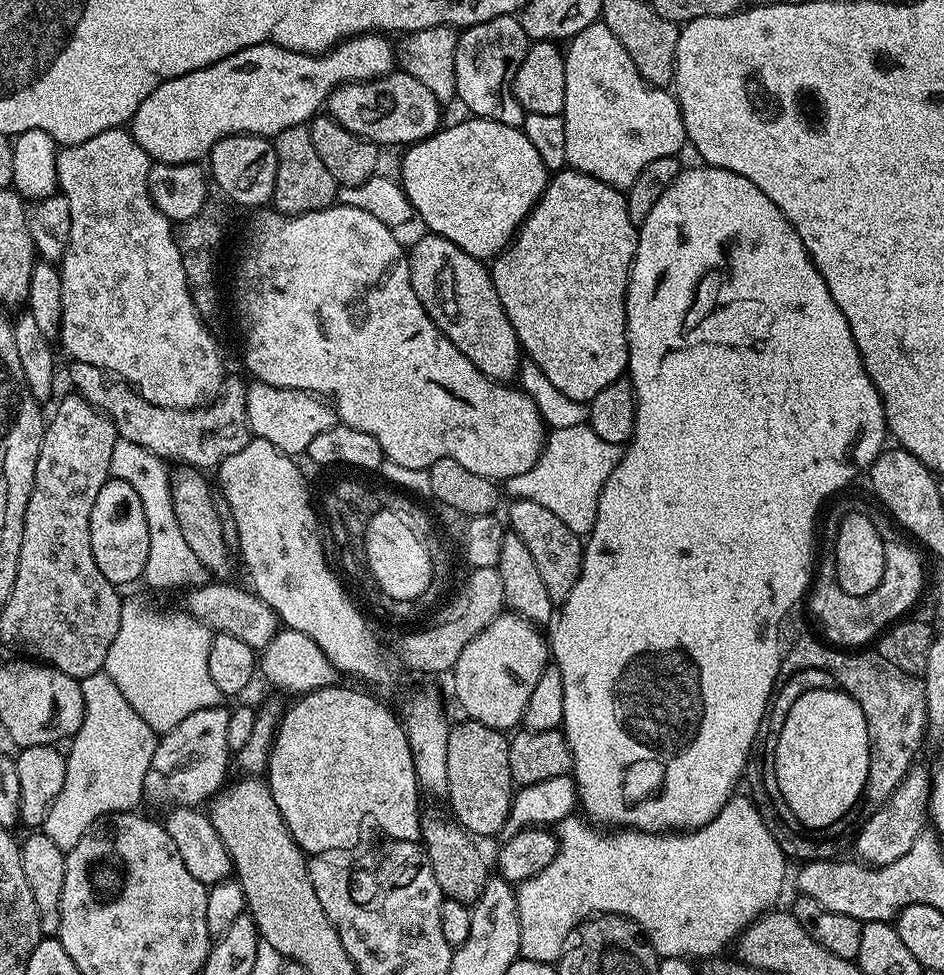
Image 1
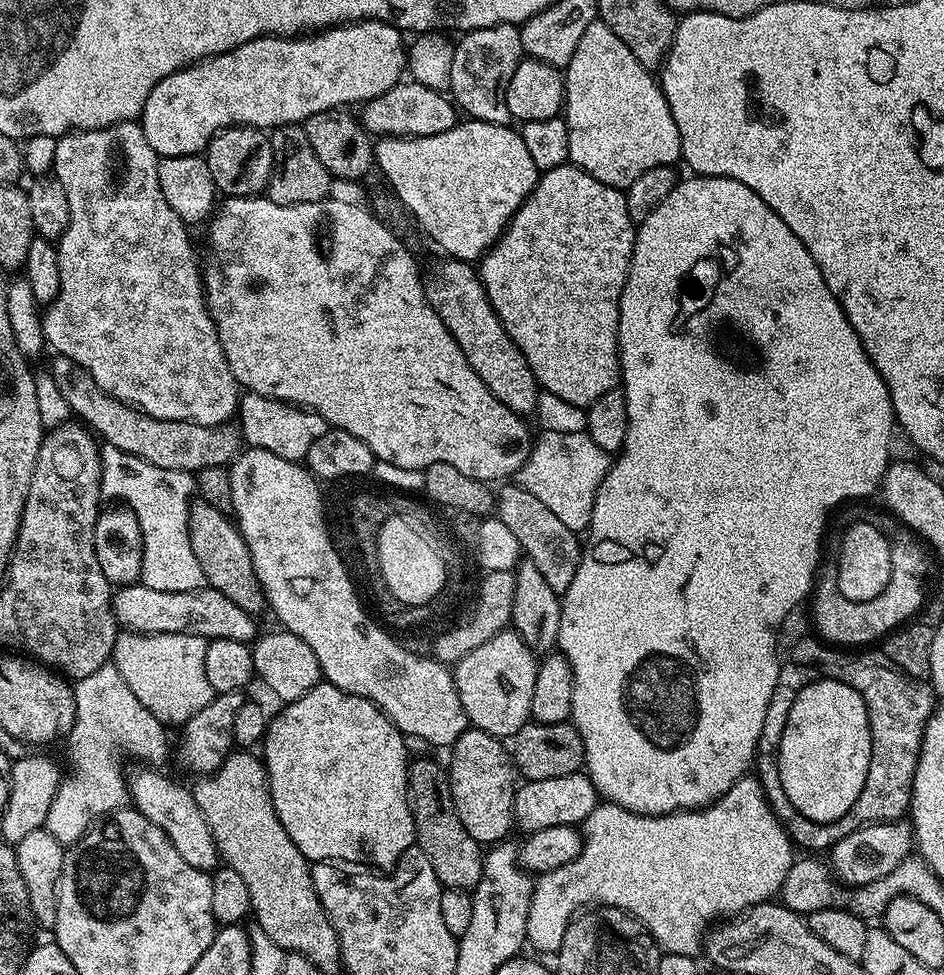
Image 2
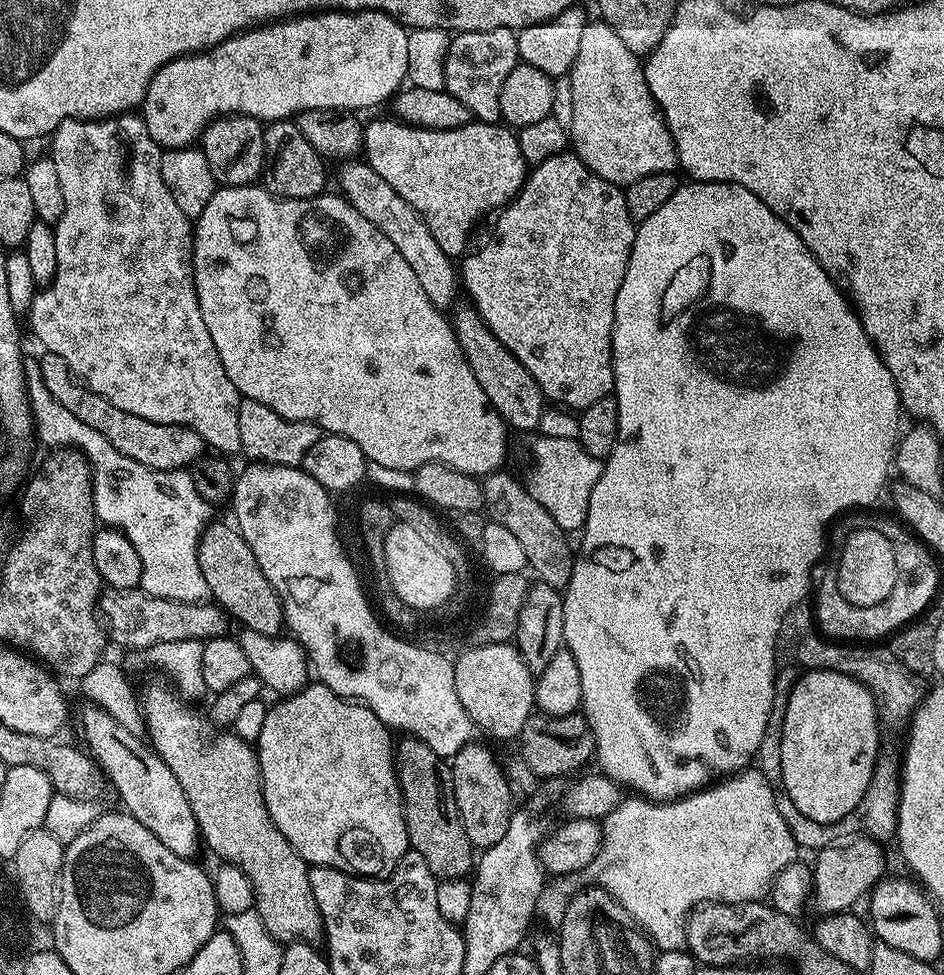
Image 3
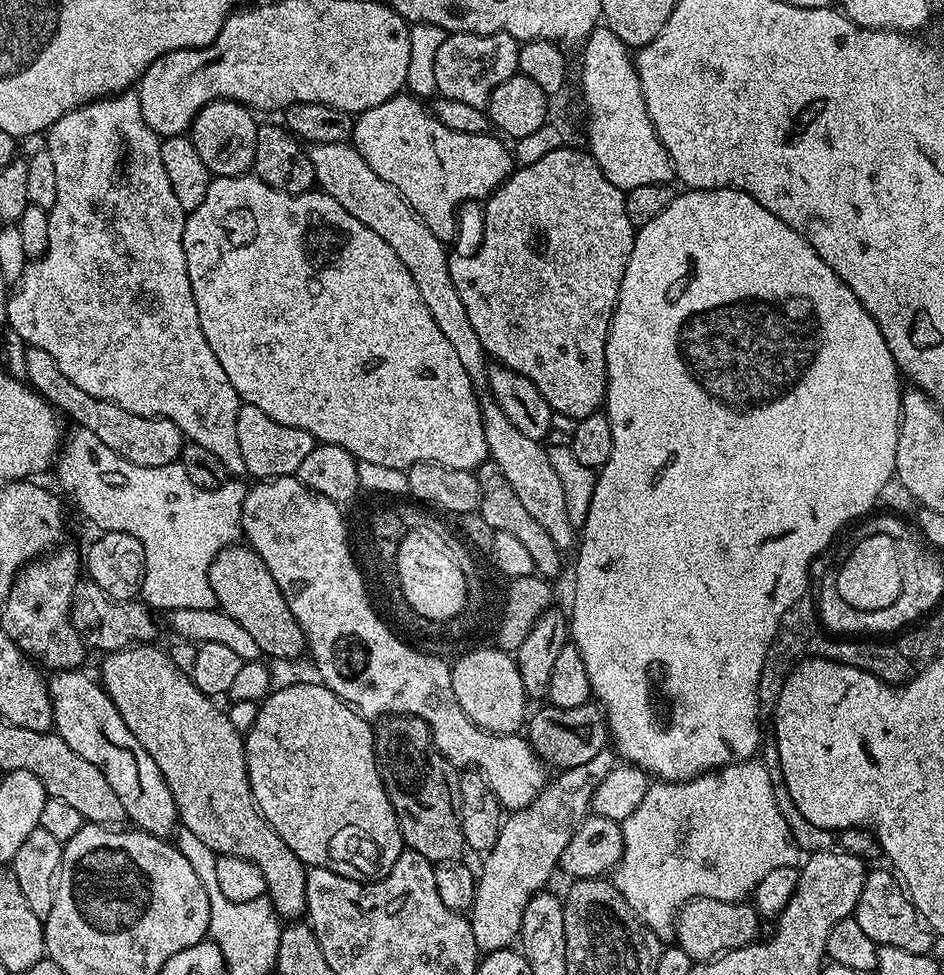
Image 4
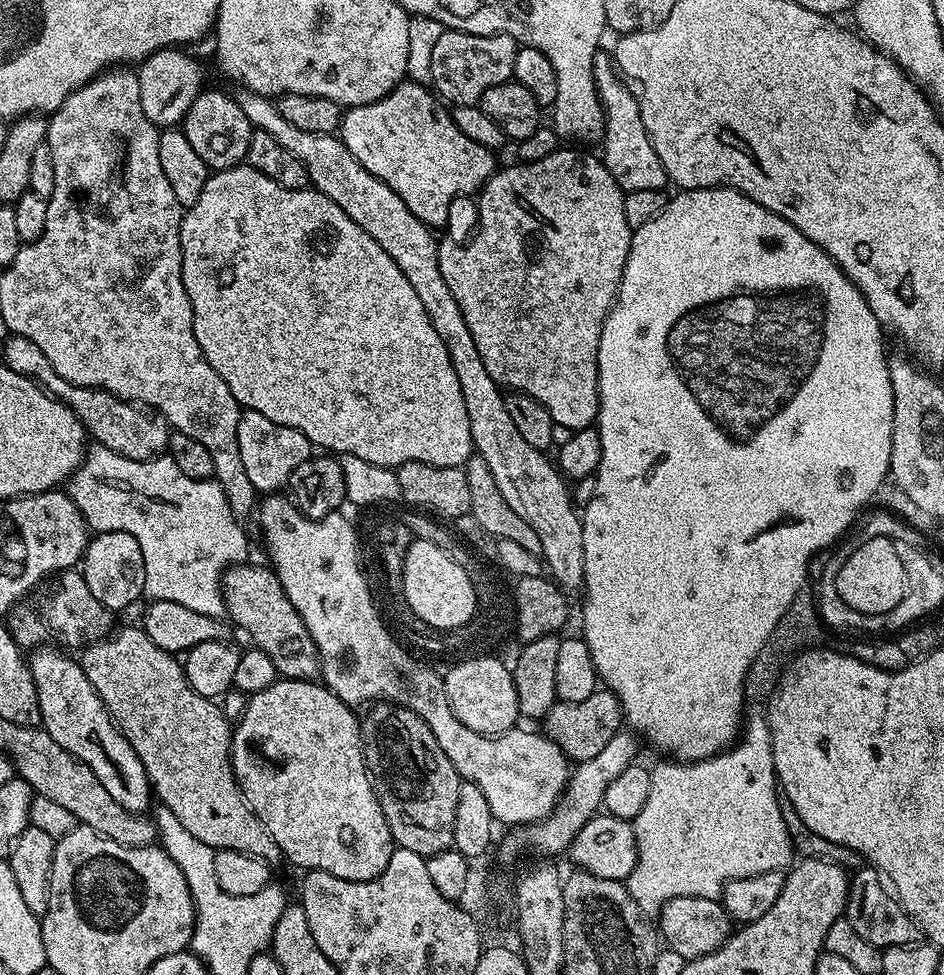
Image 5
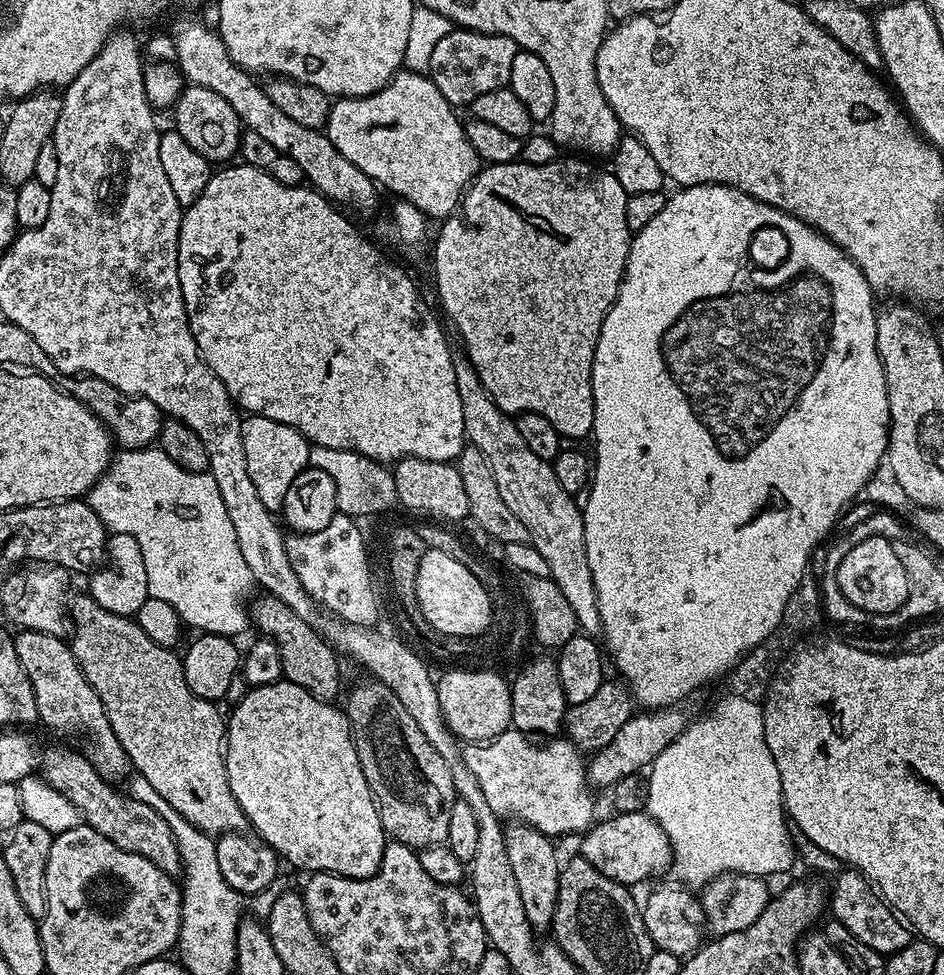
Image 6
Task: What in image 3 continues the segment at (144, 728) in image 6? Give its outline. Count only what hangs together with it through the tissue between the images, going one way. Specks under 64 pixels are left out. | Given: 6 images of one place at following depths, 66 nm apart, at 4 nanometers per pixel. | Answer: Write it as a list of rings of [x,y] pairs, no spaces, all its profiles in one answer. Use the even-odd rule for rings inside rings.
[[[167,683],[164,684],[152,684],[145,690],[144,700],[142,696],[139,701],[142,724],[146,732],[148,728],[147,739],[152,751],[164,759],[170,770],[174,770],[178,786],[186,790],[186,802],[190,802],[190,810],[194,810],[201,841],[214,855],[221,856],[219,859],[223,863],[238,866],[246,874],[246,878],[250,878],[256,895],[254,911],[260,915],[266,930],[275,940],[319,941],[324,931],[324,923],[320,917],[318,902],[314,902],[314,890],[310,890],[310,866],[300,857],[298,850],[294,850],[294,846],[286,842],[282,830],[274,826],[270,810],[266,810],[260,781],[260,763],[256,757],[255,747],[238,738],[231,730],[217,730],[211,719],[204,717],[203,720],[192,709],[195,707],[189,706],[179,692]]]

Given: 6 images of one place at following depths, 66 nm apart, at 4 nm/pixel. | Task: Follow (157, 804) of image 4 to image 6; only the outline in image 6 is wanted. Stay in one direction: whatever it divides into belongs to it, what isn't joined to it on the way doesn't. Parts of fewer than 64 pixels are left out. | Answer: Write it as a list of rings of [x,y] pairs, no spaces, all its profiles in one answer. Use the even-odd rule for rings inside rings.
[[[20,630],[15,633],[14,641],[18,662],[22,662],[22,670],[26,670],[26,678],[30,678],[34,690],[34,702],[38,706],[39,723],[53,728],[56,732],[65,732],[72,736],[77,732],[84,739],[83,751],[94,770],[109,782],[117,782],[130,772],[128,755],[122,750],[122,742],[114,734],[110,722],[104,713],[102,702],[86,682],[78,662],[74,658],[67,639],[41,632]]]

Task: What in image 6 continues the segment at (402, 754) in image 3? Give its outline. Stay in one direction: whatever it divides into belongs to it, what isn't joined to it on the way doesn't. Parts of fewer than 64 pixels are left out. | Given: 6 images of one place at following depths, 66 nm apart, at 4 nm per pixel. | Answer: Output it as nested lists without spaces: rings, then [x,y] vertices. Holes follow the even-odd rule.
[[[367,679],[349,694],[346,715],[348,725],[352,728],[352,741],[358,750],[362,774],[366,774],[366,782],[376,800],[376,809],[384,827],[384,835],[389,841],[405,844],[413,850],[447,844],[450,834],[450,810],[458,798],[454,778],[450,774],[450,764],[445,762],[442,754],[438,754],[438,750],[434,750],[426,734],[418,730],[418,722],[410,718],[406,706],[398,702],[396,695],[380,680]]]

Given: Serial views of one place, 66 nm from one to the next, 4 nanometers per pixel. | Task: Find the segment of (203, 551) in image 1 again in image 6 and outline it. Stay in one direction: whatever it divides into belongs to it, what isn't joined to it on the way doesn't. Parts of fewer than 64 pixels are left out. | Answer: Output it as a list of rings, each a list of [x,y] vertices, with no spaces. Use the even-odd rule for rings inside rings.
[[[267,594],[253,599],[250,604],[250,620],[261,637],[272,640],[280,648],[282,658],[283,679],[294,682],[294,686],[302,686],[310,694],[320,700],[335,701],[340,692],[340,664],[338,653],[323,636],[320,636],[286,602],[278,602],[278,598]]]

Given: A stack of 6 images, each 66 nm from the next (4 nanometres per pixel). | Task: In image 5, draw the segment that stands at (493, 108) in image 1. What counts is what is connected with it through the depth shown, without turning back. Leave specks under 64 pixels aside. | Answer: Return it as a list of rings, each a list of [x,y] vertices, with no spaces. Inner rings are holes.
[[[445,30],[434,46],[434,55],[430,57],[431,87],[441,101],[449,100],[452,106],[476,104],[482,94],[490,90],[490,86],[498,86],[513,79],[517,51],[516,40],[506,34],[479,36]]]

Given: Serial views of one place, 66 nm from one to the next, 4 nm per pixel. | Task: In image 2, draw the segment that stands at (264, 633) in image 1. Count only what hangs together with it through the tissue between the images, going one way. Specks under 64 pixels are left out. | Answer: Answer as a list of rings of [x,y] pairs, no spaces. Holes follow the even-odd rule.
[[[143,582],[126,584],[113,591],[112,612],[117,625],[130,632],[191,632],[207,641],[230,638],[243,644],[255,641],[258,636],[257,617],[253,613],[242,610],[226,594],[207,586],[193,592],[167,592],[150,590]]]

